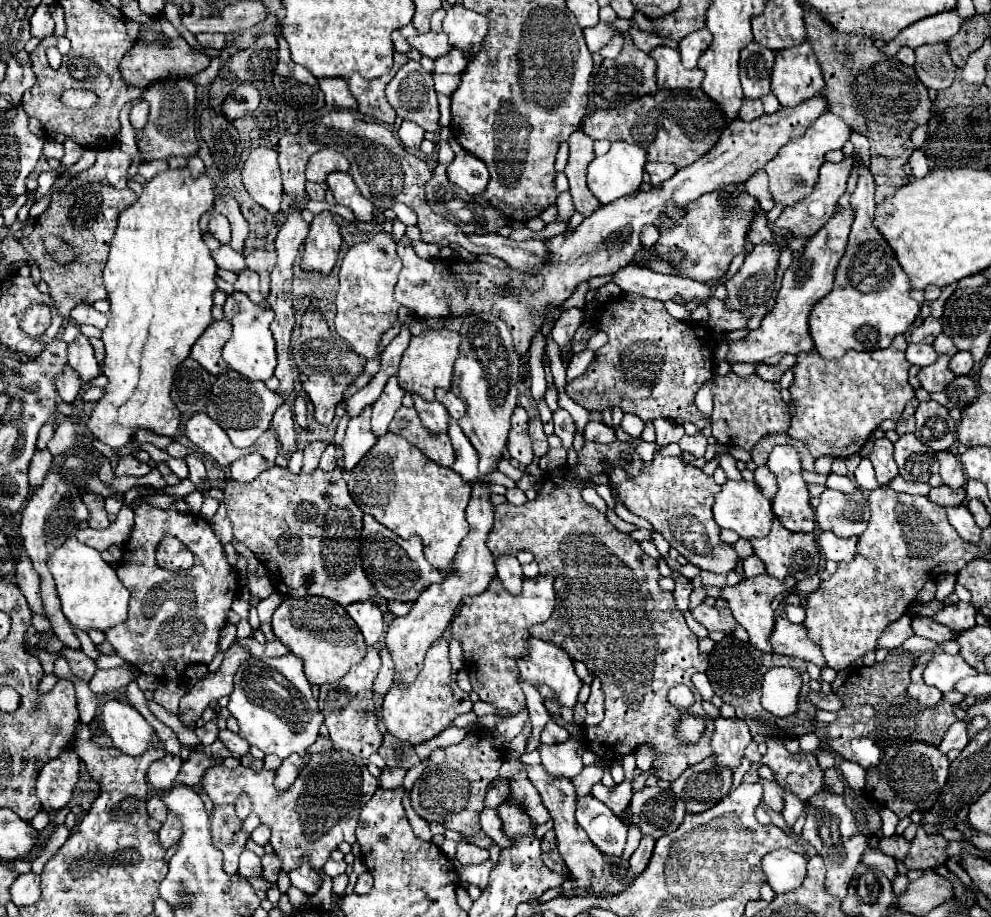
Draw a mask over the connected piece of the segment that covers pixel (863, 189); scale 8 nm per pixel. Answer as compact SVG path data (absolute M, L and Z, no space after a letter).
M859 164L859 182L857 182L855 192L851 194L851 204L855 208L855 220L853 220L845 256L841 258L839 268L835 272L835 288L829 292L829 296L825 296L825 300L821 300L821 304L817 304L817 308L813 308L813 316L809 316L809 324L811 324L809 332L813 336L815 350L821 356L825 356L827 360L841 358L843 352L847 352L851 348L853 350L887 348L893 342L893 338L897 334L905 334L907 328L919 316L919 304L909 296L909 290L911 290L909 276L899 266L899 260L897 260L893 248L883 238L883 234L873 226L873 212L875 212L873 194L875 194L873 176L869 170L865 170Z

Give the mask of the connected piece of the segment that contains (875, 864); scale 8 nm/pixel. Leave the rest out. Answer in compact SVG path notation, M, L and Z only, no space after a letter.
M867 848L863 852L863 858L861 862L867 866L867 868L877 868L881 870L889 880L893 880L897 876L897 868L895 868L895 860L887 854L883 854L881 850L873 850L873 848Z

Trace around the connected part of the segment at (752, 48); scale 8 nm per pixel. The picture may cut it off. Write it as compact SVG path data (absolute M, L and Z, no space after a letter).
M757 42L747 44L741 50L739 76L745 98L763 98L769 94L769 78L773 68L773 52Z

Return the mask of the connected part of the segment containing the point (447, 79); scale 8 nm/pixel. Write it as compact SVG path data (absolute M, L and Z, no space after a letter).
M433 74L433 80L435 80L435 90L445 94L445 96L451 96L453 90L459 86L459 74Z

